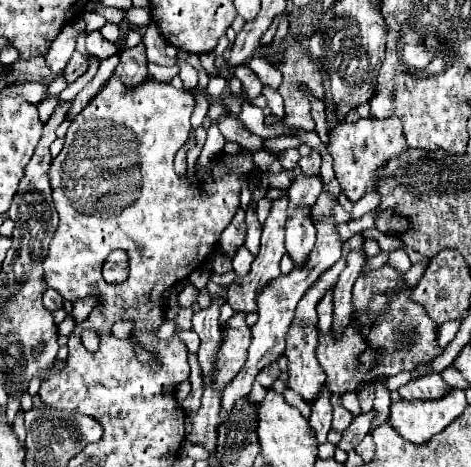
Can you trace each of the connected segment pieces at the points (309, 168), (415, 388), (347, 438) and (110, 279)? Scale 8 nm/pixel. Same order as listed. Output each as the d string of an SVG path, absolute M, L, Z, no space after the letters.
M313 149L311 155L299 159L299 165L301 165L303 173L307 173L307 175L317 175L317 173L319 173L319 165L321 165L321 153L319 153L317 149Z
M439 373L425 375L419 379L411 379L407 385L399 387L399 395L403 399L437 399L445 395L449 385L441 379Z
M373 409L373 411L369 411L369 413L361 413L361 415L353 417L351 425L341 433L339 447L341 447L343 451L353 451L355 445L365 437L365 433L369 433L375 415L377 415L377 413L375 413L375 409Z
M113 251L107 261L103 263L103 277L107 283L119 283L125 281L129 275L127 267L127 253L125 251Z

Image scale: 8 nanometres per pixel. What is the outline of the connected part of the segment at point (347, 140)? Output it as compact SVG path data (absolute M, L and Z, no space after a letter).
M387 117L387 119L359 119L355 123L341 121L337 127L329 131L329 147L327 151L335 159L335 177L345 191L345 195L351 201L357 201L363 193L373 191L375 187L375 175L371 175L377 167L385 165L387 159L393 155L399 155L401 151L407 149L407 143L403 141L403 129L399 119Z

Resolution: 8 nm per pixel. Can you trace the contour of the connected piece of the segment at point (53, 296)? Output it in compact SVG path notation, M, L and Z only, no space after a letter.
M49 287L49 289L43 293L43 305L45 305L49 311L55 311L55 309L63 307L63 297L61 297L55 289Z

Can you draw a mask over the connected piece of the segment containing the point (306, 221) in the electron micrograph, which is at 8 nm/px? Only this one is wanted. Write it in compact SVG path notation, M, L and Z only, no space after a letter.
M295 209L285 223L285 247L295 267L301 267L315 245L315 221L303 209Z

